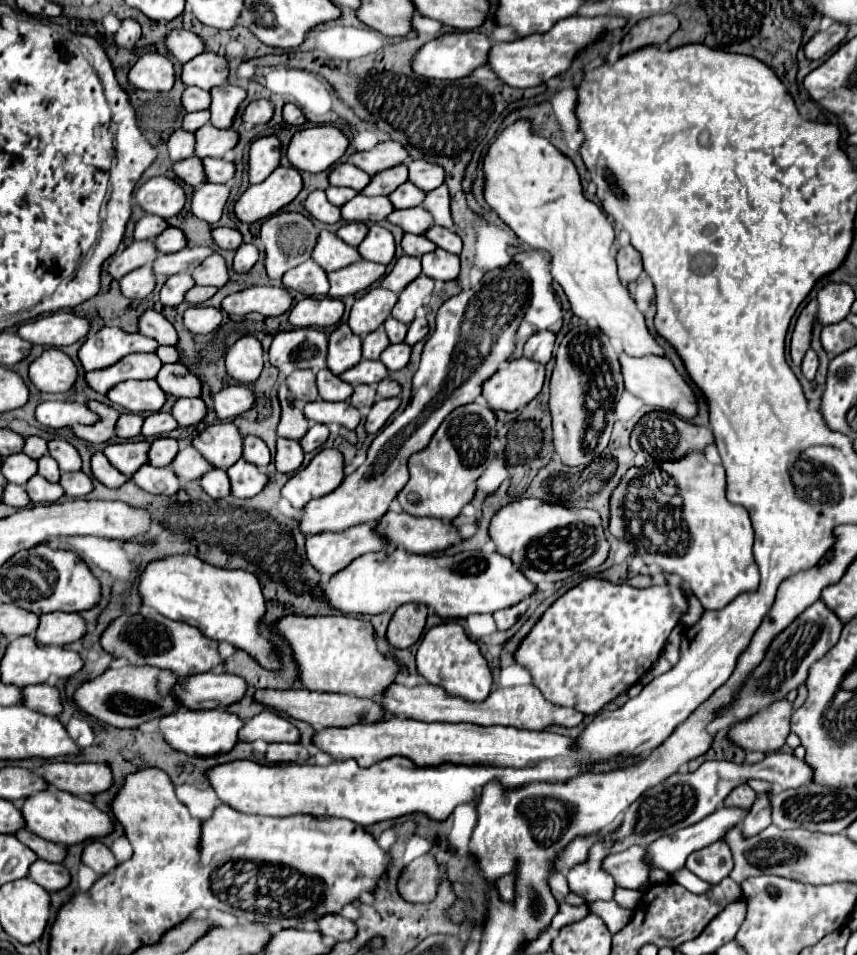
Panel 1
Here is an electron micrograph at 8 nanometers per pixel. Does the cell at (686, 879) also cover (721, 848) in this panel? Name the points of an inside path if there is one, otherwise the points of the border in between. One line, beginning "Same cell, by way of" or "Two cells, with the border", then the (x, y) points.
Two cells, with the border (685, 866), (692, 873), (694, 873), (696, 877), (699, 877), (700, 879), (702, 879), (702, 881), (706, 881), (706, 883), (709, 883), (711, 886)

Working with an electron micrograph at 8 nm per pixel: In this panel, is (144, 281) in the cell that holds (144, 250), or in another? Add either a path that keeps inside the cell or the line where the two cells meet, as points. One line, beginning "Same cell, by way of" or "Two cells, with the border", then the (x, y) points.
Two cells, with the border (117, 280), (122, 279), (124, 275), (131, 273), (132, 271), (134, 271), (134, 269), (139, 269), (140, 267), (153, 264)

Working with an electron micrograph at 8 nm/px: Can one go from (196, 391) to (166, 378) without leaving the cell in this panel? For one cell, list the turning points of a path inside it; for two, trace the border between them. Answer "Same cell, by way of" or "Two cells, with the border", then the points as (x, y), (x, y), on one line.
Same cell, by way of (182, 385)

